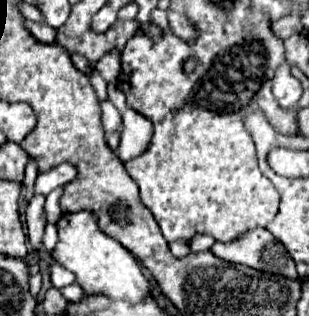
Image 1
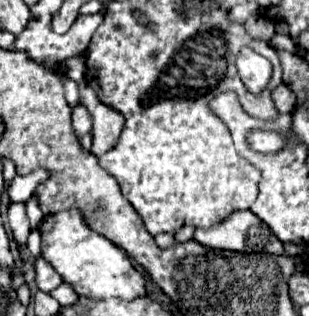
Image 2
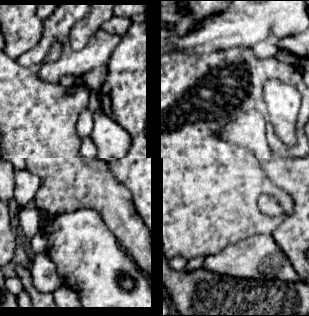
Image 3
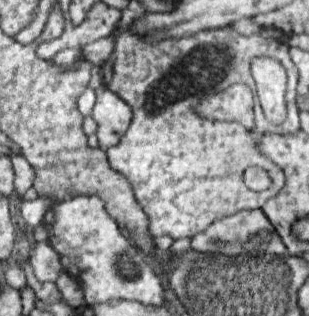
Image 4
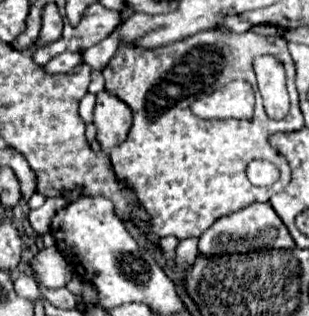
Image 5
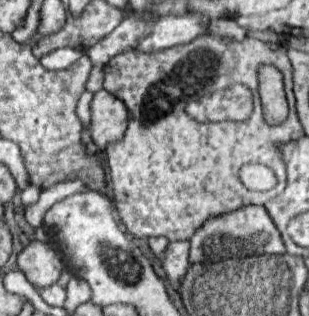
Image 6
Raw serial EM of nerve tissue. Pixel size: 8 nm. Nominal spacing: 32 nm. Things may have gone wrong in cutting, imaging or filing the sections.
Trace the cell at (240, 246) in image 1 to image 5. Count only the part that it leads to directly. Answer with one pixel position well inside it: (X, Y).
(257, 227)

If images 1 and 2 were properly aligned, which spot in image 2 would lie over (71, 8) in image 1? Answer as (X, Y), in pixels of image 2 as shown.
(31, 11)

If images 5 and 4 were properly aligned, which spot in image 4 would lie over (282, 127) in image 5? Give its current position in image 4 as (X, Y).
(279, 133)

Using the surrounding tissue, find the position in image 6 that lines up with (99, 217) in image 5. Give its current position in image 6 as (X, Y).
(92, 214)

